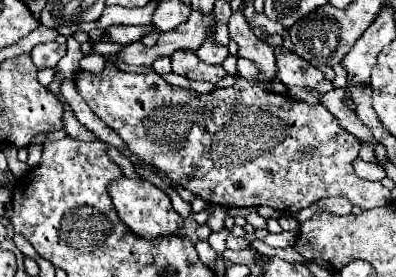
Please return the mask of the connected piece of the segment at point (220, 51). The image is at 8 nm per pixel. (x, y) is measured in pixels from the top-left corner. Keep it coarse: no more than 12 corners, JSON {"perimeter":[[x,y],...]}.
{"perimeter":[[208,31],[200,49],[200,59],[216,65],[228,55],[228,47],[214,41],[214,33]]}

